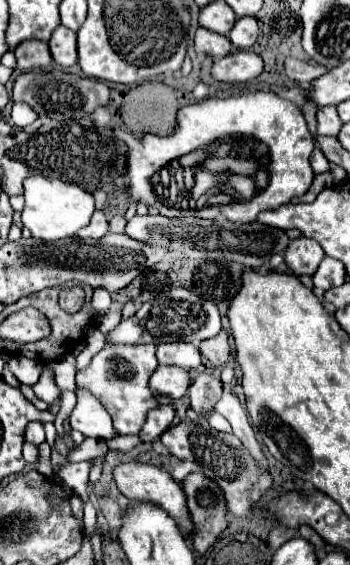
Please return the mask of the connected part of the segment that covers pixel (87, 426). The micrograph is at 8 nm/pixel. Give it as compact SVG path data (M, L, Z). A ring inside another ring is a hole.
M76 390L78 402L76 408L70 414L70 426L84 436L110 440L114 438L114 426L110 414L104 410L104 406L86 390Z

